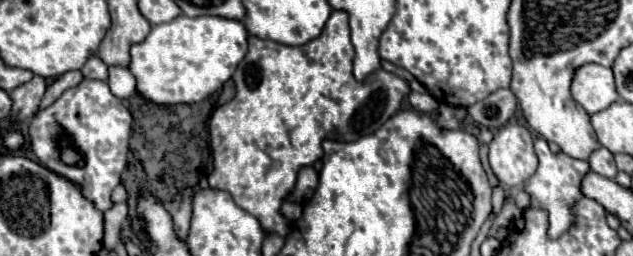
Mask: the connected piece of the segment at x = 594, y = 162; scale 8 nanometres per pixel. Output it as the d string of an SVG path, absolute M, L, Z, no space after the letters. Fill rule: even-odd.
M605 147L597 149L597 151L589 157L589 167L591 167L595 173L599 173L599 175L603 175L603 177L609 177L609 179L615 179L615 175L617 175L617 167L615 167L613 153L611 153L609 149L605 149Z

